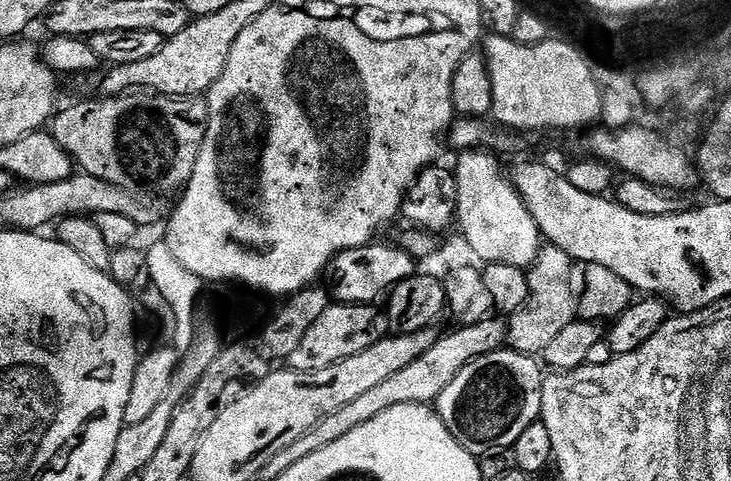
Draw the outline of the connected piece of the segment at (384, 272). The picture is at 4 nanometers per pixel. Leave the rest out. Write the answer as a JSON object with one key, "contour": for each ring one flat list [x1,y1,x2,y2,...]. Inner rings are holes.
{"contour":[[373,242,354,250,339,252,326,269,327,291,337,304,370,304,387,297,406,278,417,275,417,261,404,248,392,244]]}

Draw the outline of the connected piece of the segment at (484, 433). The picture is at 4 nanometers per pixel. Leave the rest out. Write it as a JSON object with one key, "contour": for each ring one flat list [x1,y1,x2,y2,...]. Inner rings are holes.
{"contour":[[511,350,486,354,467,364,458,374,458,378,454,378,454,382,450,382,446,390,442,390,442,394,434,401,434,411,440,415,446,430,450,430,457,442,477,458,487,456,493,450,511,449,512,444,518,442,522,430,540,420,544,376,540,372,541,365,536,363,533,357]]}

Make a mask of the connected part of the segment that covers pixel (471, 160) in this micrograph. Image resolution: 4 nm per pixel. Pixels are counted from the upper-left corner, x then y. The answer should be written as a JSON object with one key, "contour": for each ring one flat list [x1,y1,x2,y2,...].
{"contour":[[465,151,459,158,461,160,454,164,458,186,455,223,458,228,460,224,469,250,477,256,477,261,484,260,485,265,505,264,531,269,541,254,542,237,540,227,534,218,530,218,530,210,526,210,526,202,522,202,516,185,506,172,504,176,496,161,499,159,487,151]]}

